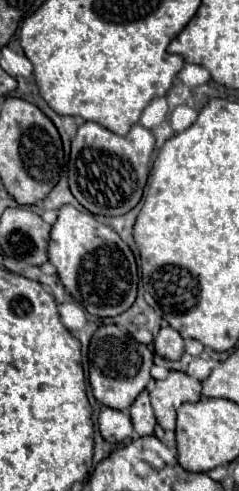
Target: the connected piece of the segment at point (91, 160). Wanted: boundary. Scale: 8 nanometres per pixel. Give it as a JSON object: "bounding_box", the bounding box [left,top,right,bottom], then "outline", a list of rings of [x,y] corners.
{"bounding_box":[69,122,155,216],"outline":[[[85,122],[79,126],[77,136],[71,142],[69,156],[69,188],[73,196],[91,214],[121,216],[137,206],[141,200],[147,176],[149,160],[155,146],[155,136],[141,124],[135,124],[127,136],[117,136],[97,122]]]}

